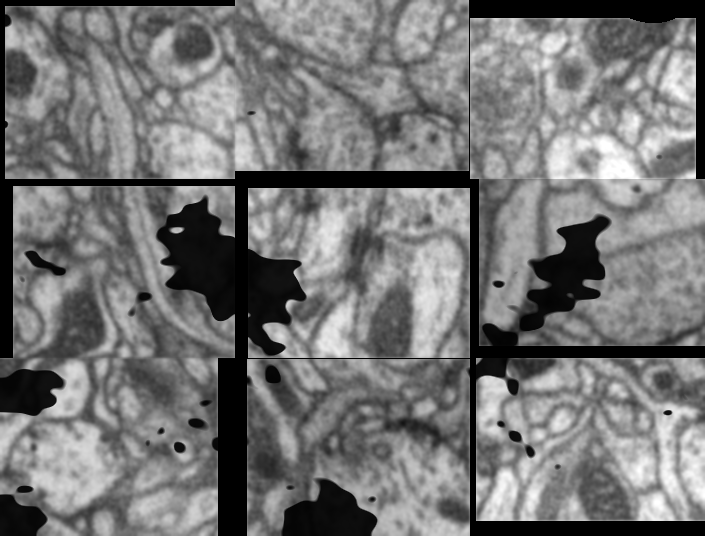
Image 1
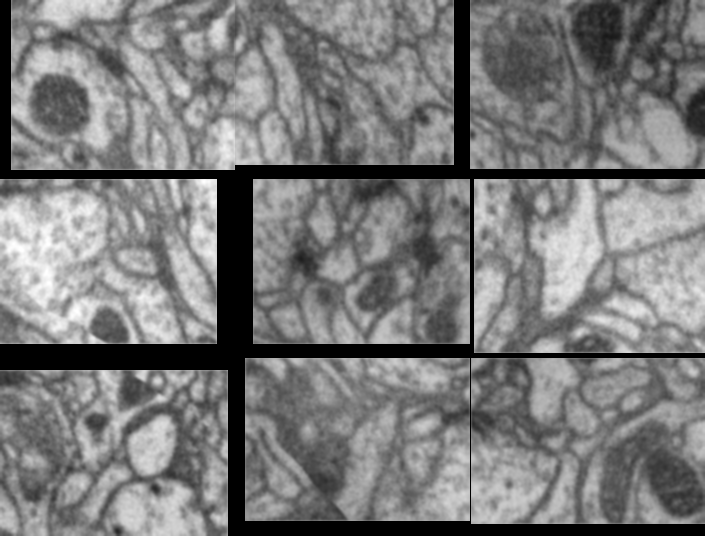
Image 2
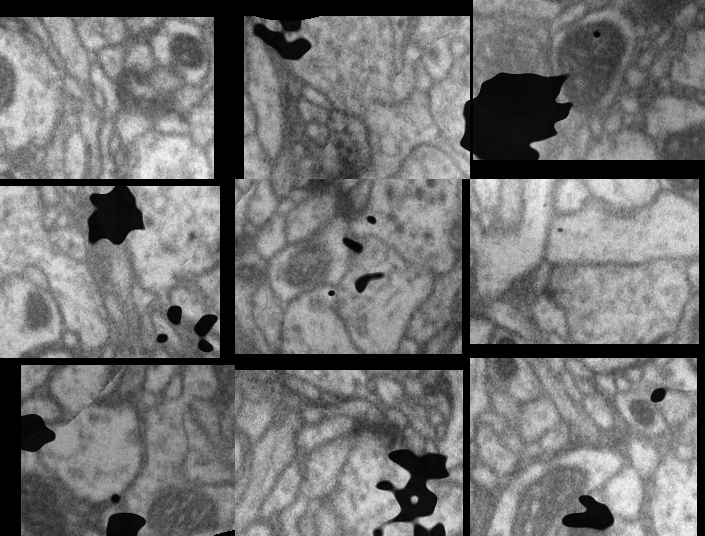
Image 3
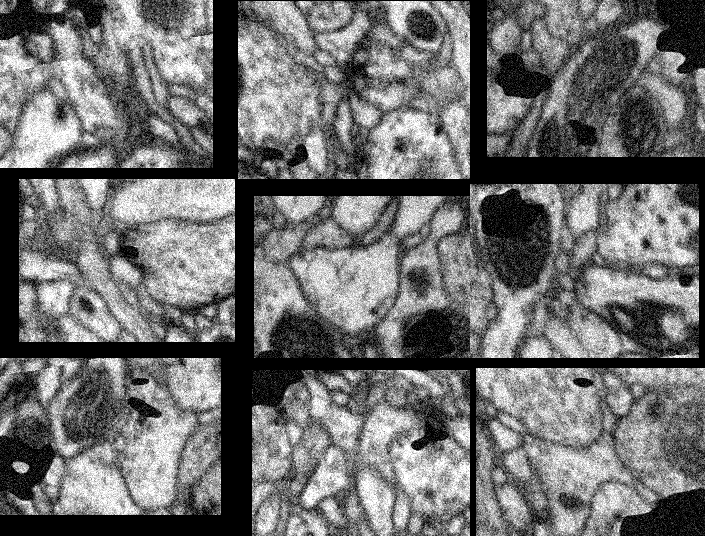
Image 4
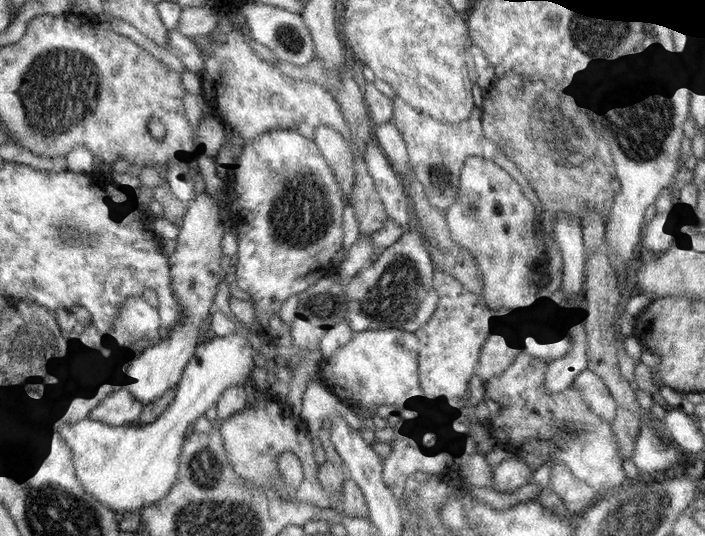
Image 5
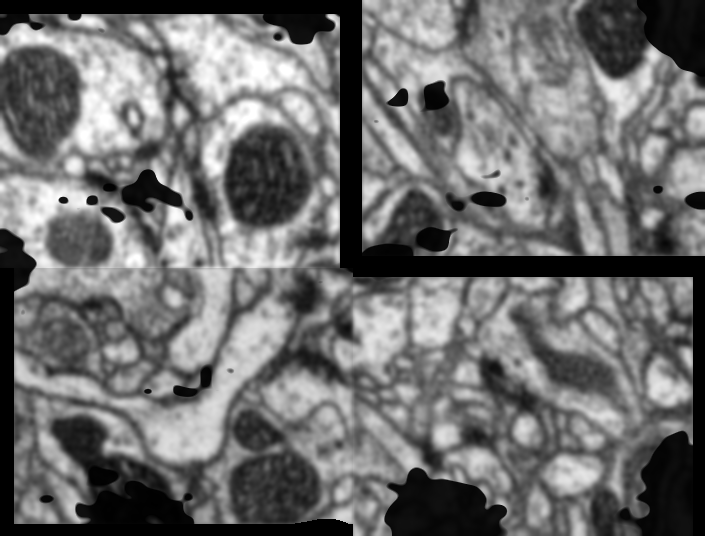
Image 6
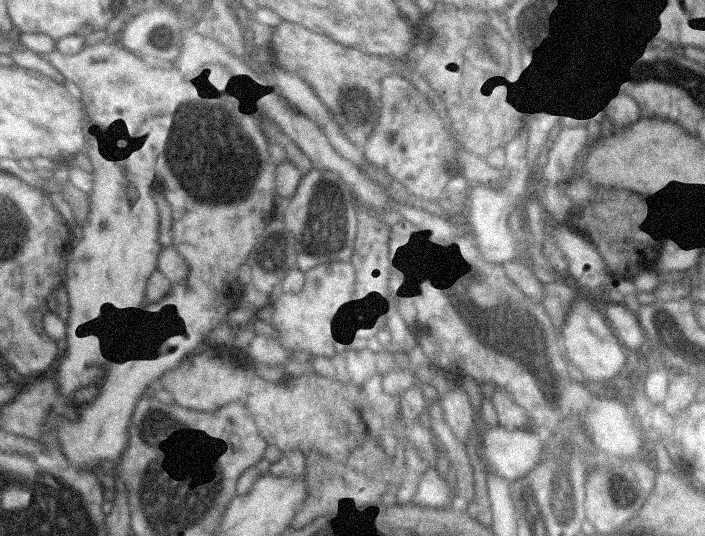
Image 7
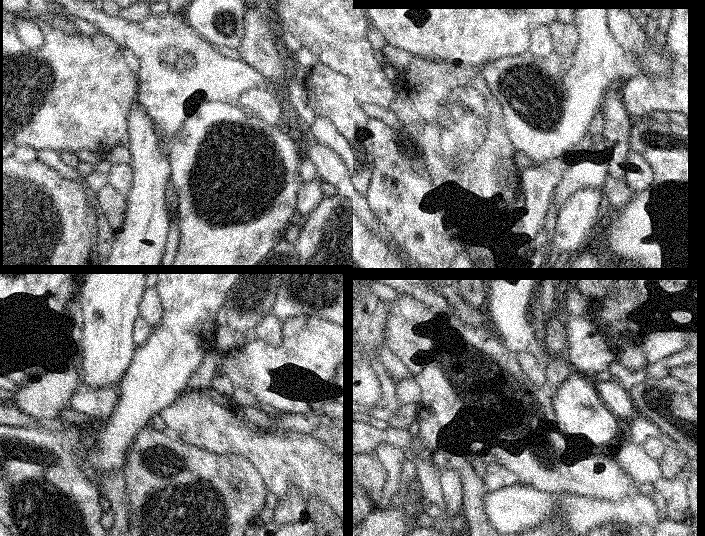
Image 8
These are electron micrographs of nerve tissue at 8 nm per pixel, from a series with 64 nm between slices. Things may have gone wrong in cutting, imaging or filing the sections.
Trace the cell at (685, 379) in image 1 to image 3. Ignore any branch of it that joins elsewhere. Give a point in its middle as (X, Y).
(677, 407)

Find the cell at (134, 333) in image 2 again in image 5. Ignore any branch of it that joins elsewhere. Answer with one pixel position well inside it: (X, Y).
(136, 321)

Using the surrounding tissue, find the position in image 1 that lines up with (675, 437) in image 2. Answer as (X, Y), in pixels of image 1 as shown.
(607, 454)

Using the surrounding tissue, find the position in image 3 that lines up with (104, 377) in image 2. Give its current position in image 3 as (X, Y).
(0, 305)

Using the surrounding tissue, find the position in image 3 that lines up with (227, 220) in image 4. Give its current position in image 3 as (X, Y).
(658, 266)

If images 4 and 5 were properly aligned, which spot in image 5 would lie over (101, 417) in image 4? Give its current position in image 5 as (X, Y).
(400, 305)

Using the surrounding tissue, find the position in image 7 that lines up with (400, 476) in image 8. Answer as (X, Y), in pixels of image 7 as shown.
(405, 409)

